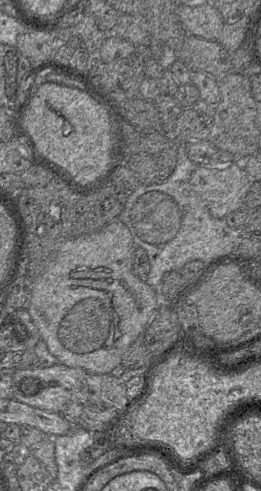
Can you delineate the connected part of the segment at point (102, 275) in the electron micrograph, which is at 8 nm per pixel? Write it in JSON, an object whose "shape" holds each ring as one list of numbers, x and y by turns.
{"shape":[[118,218,91,234,83,235,65,242,49,261,45,269,32,281,31,298,27,310,38,328,40,338,45,341,49,352,58,363,72,368,80,368,87,373,110,374,121,364,124,354,138,339,141,339,147,326,157,312,162,300,156,291,133,271,135,243,128,227]]}

